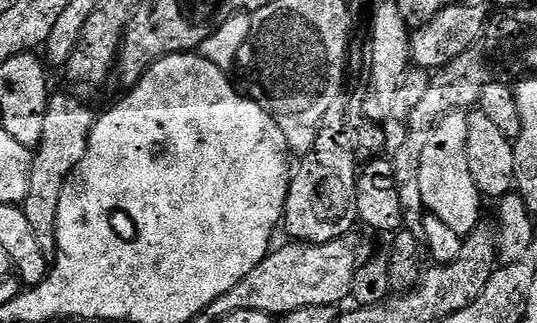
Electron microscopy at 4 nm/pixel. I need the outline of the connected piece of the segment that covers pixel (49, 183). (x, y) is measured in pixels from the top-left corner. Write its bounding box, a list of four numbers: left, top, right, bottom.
[23,92,95,258]

